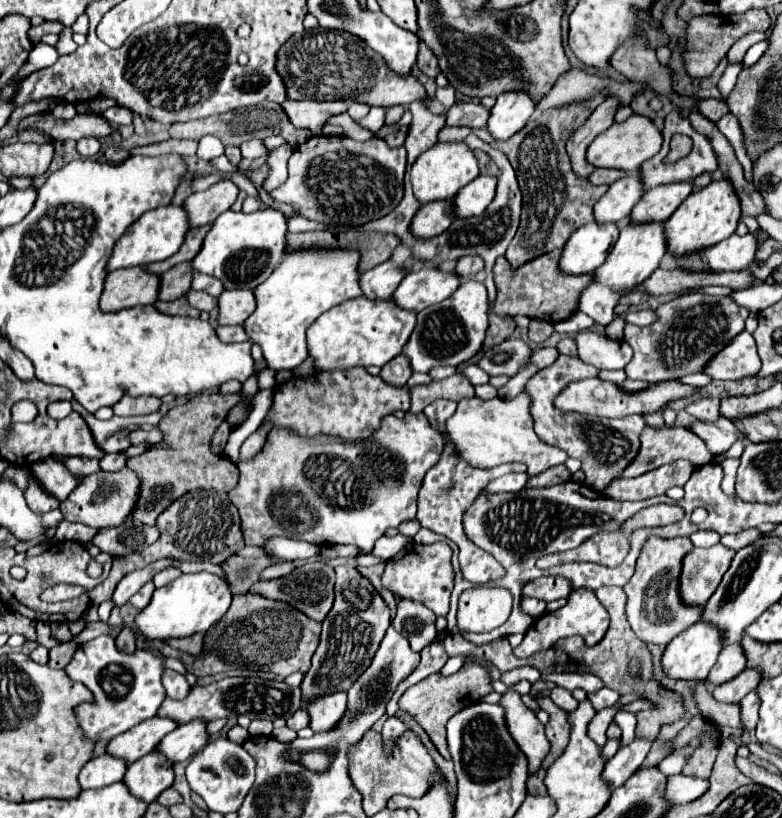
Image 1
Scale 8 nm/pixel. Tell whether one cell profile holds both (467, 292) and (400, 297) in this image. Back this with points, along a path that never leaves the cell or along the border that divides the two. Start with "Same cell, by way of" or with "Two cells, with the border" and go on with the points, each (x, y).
Two cells, with the border (416, 313), (429, 306), (440, 304), (443, 300), (449, 298), (460, 286), (461, 280)

